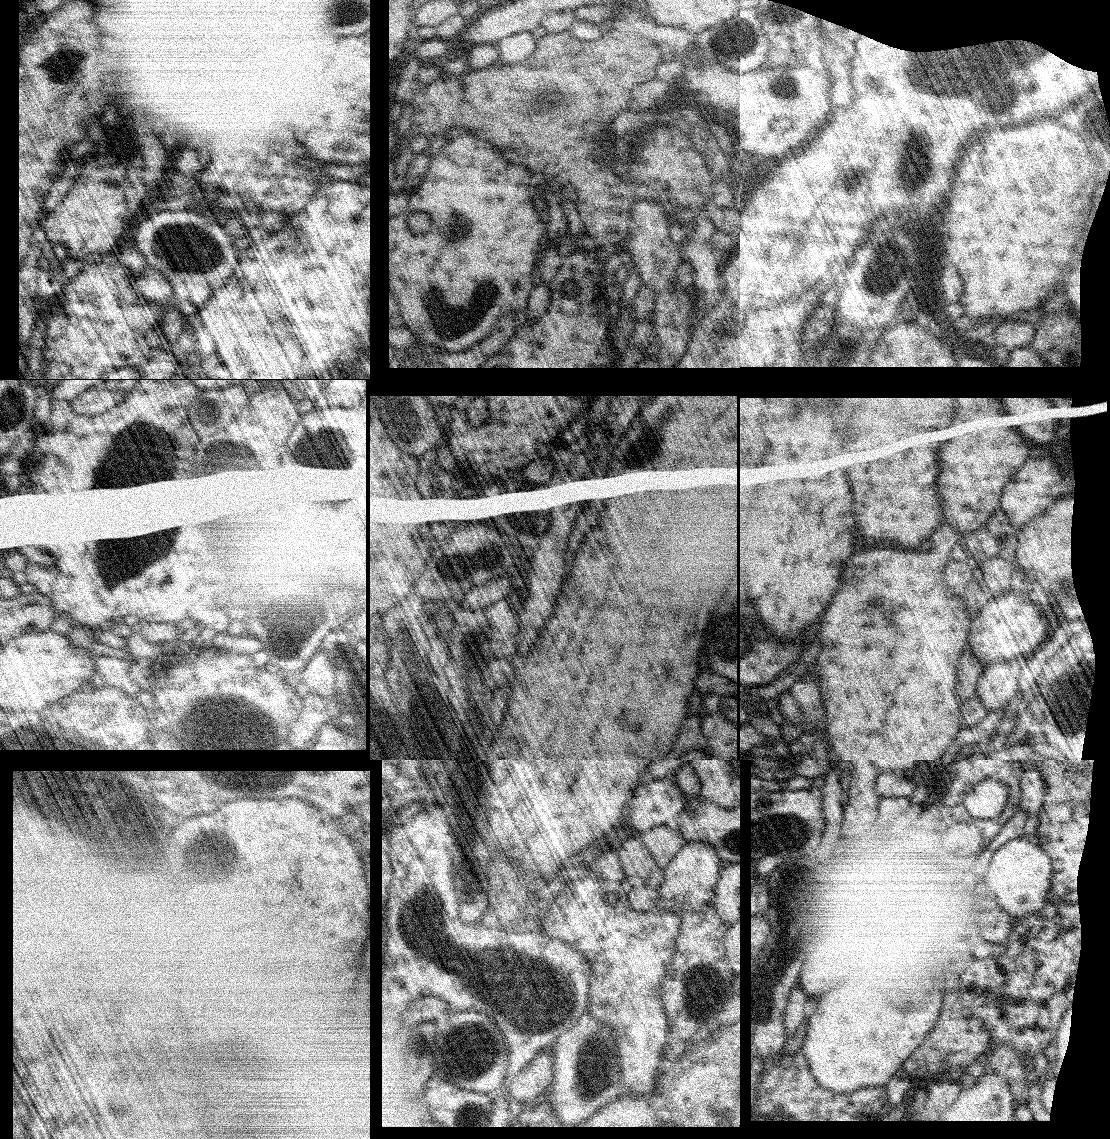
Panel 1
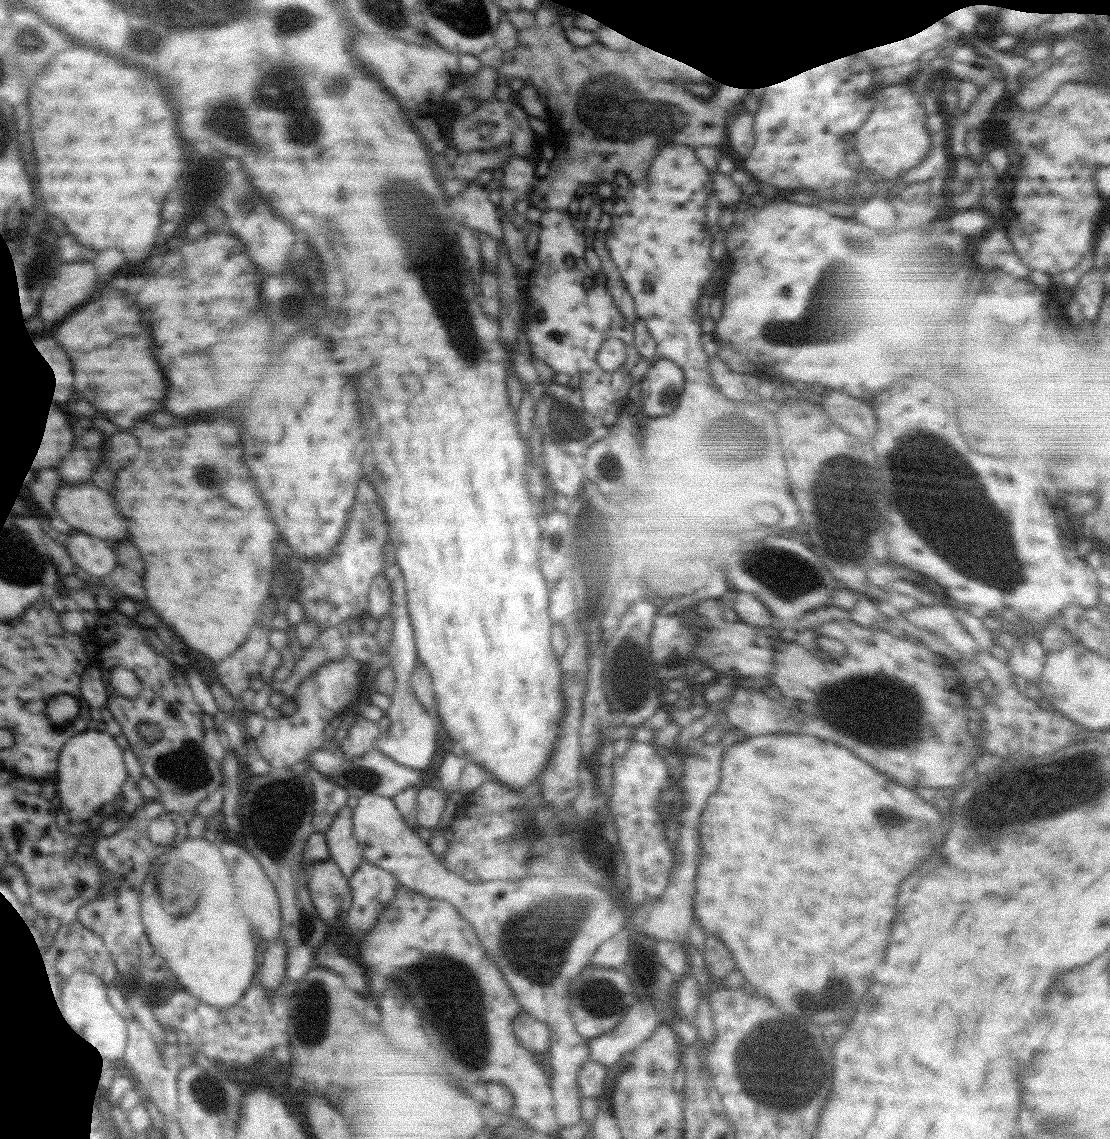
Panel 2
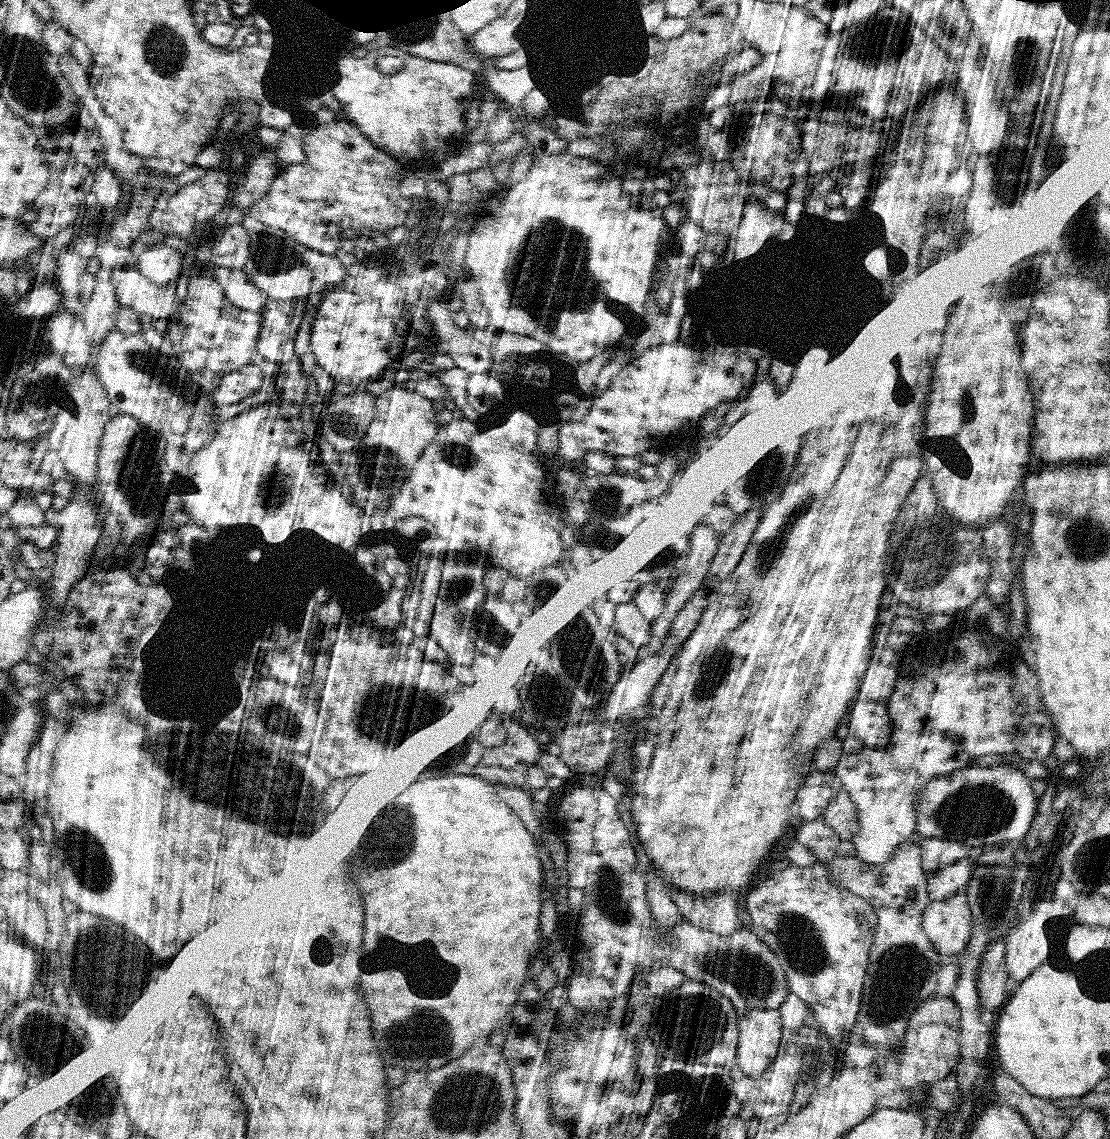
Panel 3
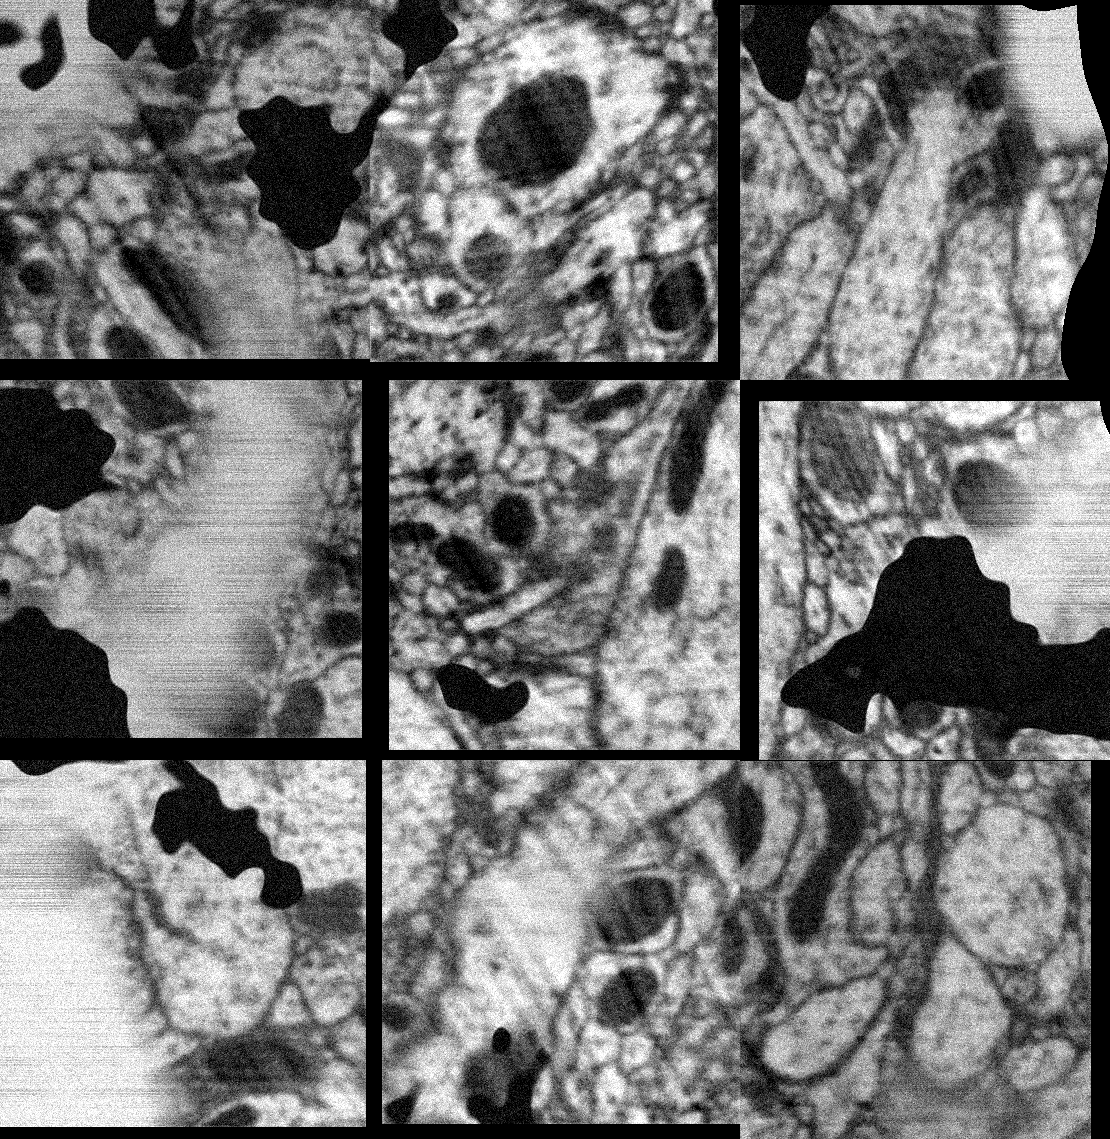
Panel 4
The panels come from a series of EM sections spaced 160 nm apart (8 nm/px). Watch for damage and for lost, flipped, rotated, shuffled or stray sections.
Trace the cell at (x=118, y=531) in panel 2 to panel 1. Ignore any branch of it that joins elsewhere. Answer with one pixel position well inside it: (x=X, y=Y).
(x=1009, y=626)

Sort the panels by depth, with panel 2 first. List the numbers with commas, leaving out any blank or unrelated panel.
2, 1, 3, 4

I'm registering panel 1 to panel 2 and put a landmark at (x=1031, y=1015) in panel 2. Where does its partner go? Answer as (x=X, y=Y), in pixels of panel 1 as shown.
(x=21, y=1036)

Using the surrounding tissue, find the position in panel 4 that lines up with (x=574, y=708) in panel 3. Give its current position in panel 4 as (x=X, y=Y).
(x=518, y=588)

